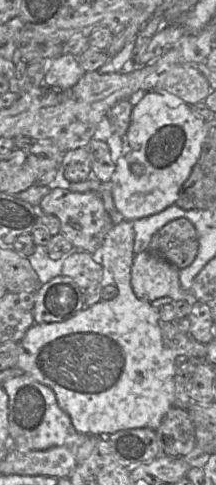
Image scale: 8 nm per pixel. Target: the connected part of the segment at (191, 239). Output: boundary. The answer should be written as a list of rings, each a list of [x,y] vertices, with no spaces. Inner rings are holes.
[[[179,217],[159,229],[149,245],[149,250],[167,260],[178,270],[190,266],[199,249],[196,228],[187,218]]]

